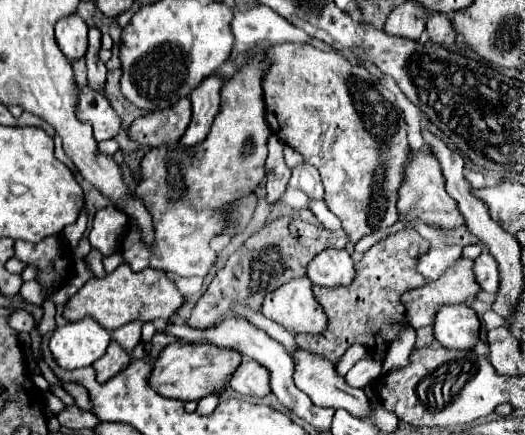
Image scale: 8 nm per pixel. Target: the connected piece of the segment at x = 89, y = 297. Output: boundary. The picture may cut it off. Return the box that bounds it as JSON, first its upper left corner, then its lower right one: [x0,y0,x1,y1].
[63,262,183,330]

